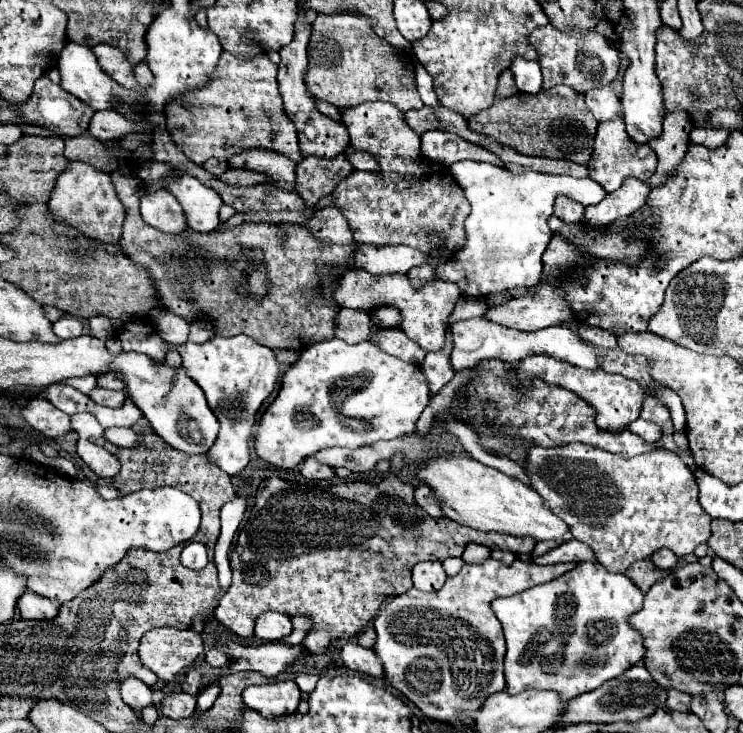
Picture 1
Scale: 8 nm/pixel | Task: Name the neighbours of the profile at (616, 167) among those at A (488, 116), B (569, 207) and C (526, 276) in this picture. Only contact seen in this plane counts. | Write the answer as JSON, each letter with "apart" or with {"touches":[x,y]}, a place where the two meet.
{"A":{"touches":[592,143]},"B":"apart","C":{"touches":[599,183]}}

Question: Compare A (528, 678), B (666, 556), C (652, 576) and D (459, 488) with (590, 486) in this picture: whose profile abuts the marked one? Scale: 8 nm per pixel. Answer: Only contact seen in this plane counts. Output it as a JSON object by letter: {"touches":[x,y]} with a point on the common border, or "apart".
{"A":{"touches":[608,570]},"B":{"touches":[667,548]},"C":{"touches":[635,561]},"D":{"touches":[551,509]}}

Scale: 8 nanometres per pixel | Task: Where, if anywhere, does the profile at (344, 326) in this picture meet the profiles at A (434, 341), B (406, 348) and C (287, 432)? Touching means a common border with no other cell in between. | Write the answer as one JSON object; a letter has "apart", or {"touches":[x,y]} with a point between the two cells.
{"A":{"touches":[355,309]},"B":{"touches":[370,331]},"C":{"touches":[350,342]}}

